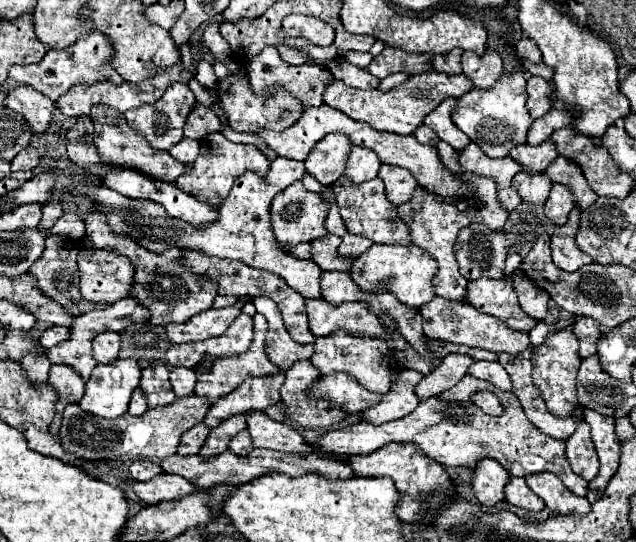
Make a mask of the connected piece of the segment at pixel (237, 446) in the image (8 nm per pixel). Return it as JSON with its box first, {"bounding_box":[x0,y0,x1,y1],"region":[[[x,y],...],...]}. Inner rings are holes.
{"bounding_box":[229,430,253,456],"region":[[[247,430],[239,432],[231,444],[229,444],[229,450],[237,452],[239,456],[249,456],[249,452],[253,452],[253,442],[251,442],[251,434]]]}

